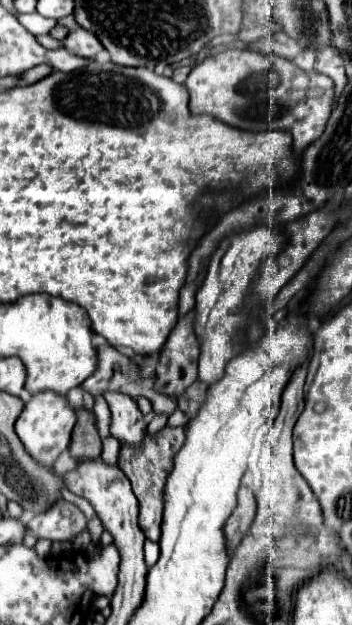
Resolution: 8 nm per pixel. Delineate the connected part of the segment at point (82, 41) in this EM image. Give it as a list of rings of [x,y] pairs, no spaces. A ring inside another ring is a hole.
[[[82,27],[76,29],[76,31],[72,31],[72,33],[64,39],[64,47],[66,47],[70,53],[80,55],[80,57],[86,57],[86,59],[94,59],[96,53],[100,53],[100,51],[104,49],[102,43],[100,43],[100,39],[98,39],[94,33],[82,29]]]

